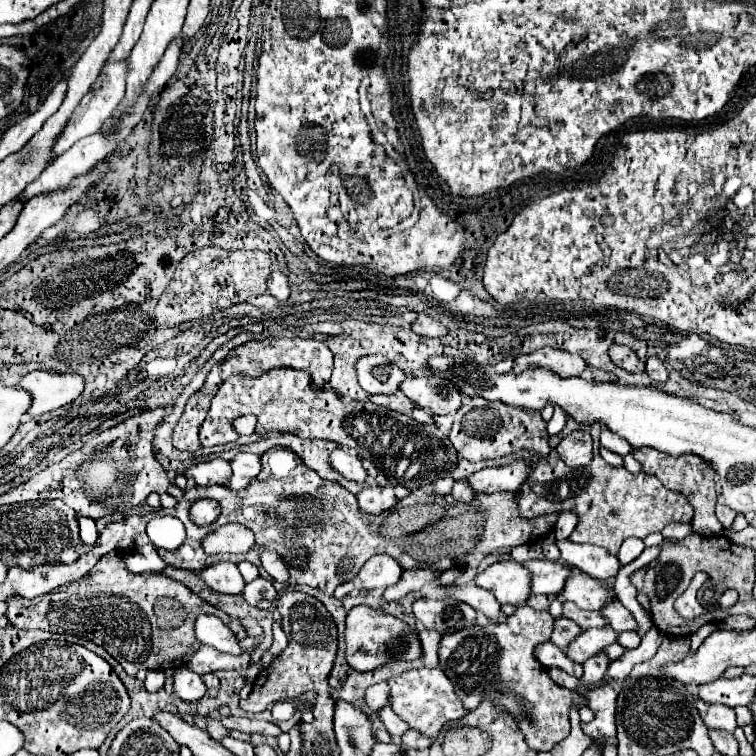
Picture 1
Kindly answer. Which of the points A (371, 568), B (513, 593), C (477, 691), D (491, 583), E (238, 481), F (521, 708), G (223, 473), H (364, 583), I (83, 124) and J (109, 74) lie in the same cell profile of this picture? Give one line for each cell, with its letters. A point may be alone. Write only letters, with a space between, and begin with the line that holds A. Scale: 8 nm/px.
A H
B D
C F
E
G
I J

